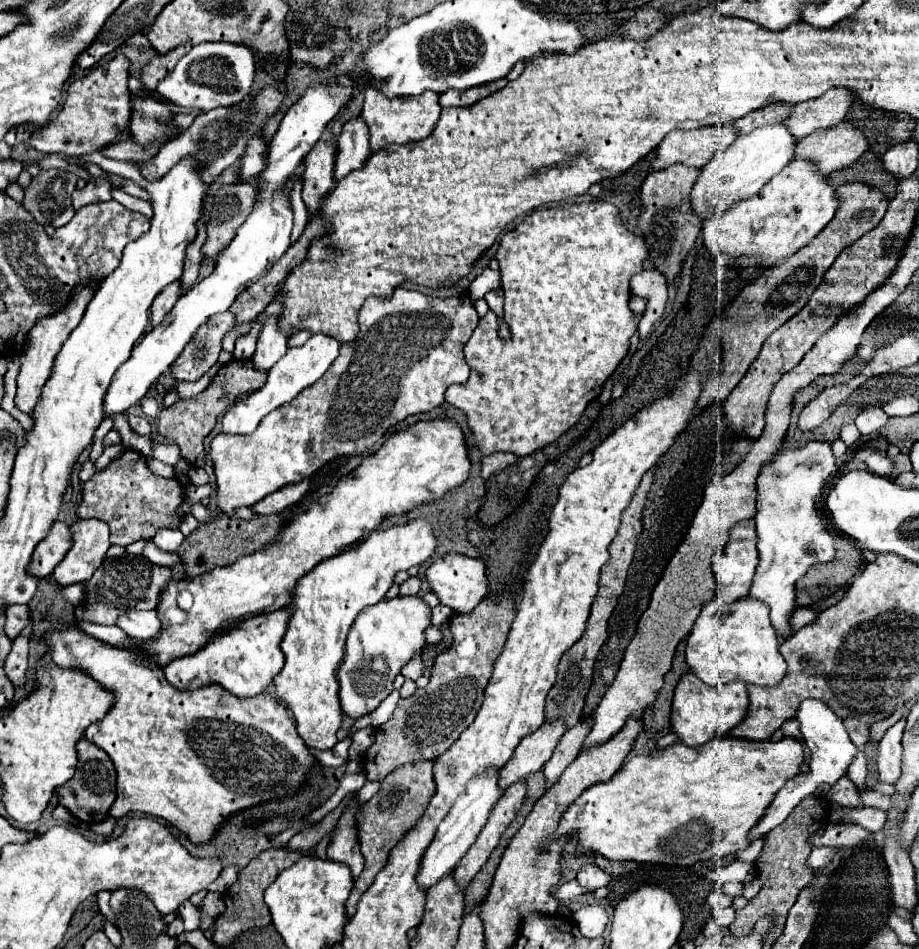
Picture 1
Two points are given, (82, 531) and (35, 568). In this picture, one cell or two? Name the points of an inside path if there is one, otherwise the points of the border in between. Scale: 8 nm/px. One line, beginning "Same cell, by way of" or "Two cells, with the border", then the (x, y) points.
Two cells, with the border (52, 575), (55, 566), (63, 561), (63, 558), (66, 556), (66, 553), (71, 549), (71, 527)

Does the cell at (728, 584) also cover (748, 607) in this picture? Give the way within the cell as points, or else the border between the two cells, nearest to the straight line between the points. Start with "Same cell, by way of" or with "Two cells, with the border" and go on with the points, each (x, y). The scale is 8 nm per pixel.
Two cells, with the border (716, 595), (724, 603), (731, 603), (732, 601), (743, 599), (744, 597), (747, 597), (749, 595)

